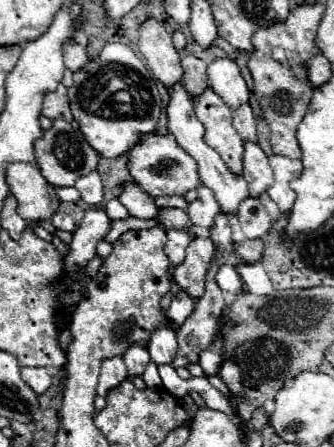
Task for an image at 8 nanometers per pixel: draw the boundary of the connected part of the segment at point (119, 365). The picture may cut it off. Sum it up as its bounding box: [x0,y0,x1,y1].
[97,358,127,396]

